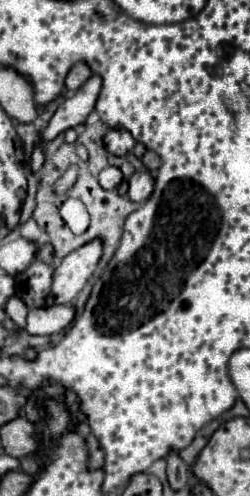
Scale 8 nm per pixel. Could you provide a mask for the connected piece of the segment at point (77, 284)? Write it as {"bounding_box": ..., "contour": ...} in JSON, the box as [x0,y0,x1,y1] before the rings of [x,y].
{"bounding_box":[51,240,101,304],"contour":[[[93,240],[83,248],[77,248],[69,256],[63,258],[61,266],[53,272],[53,286],[51,294],[55,296],[57,304],[67,304],[75,300],[75,296],[83,290],[87,280],[91,278],[99,258],[101,258],[101,244]]]}

